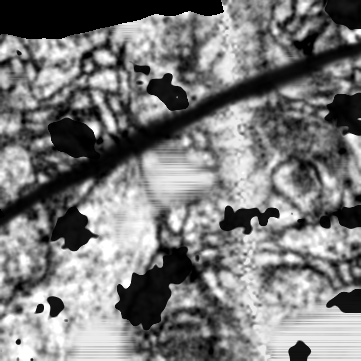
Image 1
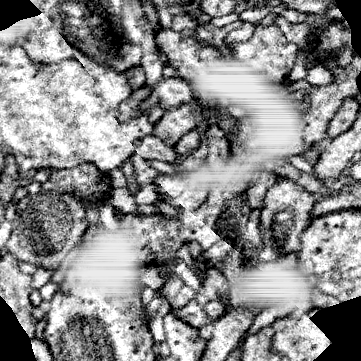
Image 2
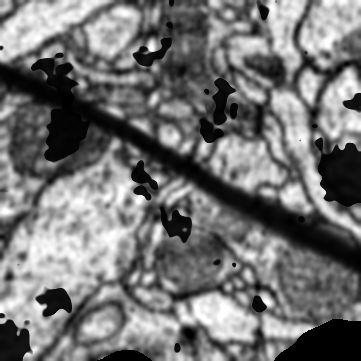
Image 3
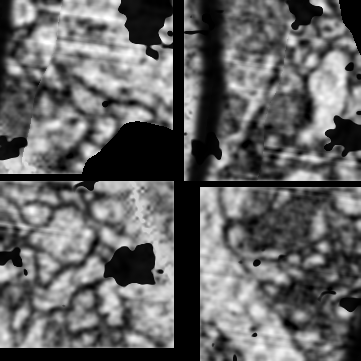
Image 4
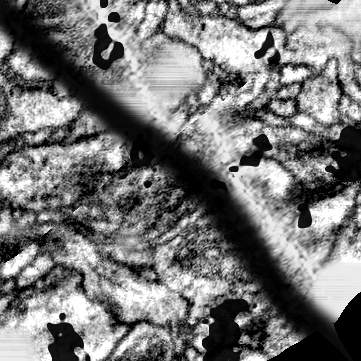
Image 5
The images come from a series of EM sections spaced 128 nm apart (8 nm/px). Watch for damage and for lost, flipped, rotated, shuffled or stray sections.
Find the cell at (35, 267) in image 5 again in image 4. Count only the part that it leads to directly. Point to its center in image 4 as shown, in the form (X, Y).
(132, 116)

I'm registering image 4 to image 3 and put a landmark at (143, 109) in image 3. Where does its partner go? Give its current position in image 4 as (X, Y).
(348, 258)

